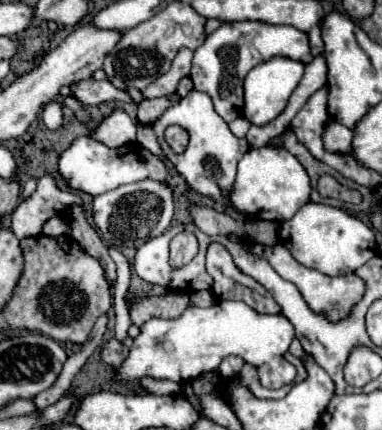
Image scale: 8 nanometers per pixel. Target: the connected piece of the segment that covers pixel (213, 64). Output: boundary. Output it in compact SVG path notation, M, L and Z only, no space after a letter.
M241 21L241 23L221 23L217 31L213 31L205 43L195 51L191 81L195 89L205 91L213 103L215 111L229 123L241 115L243 107L243 79L245 75L259 63L281 55L301 63L311 63L313 55L309 51L309 39L303 31L295 27L277 27L269 23L257 21Z

